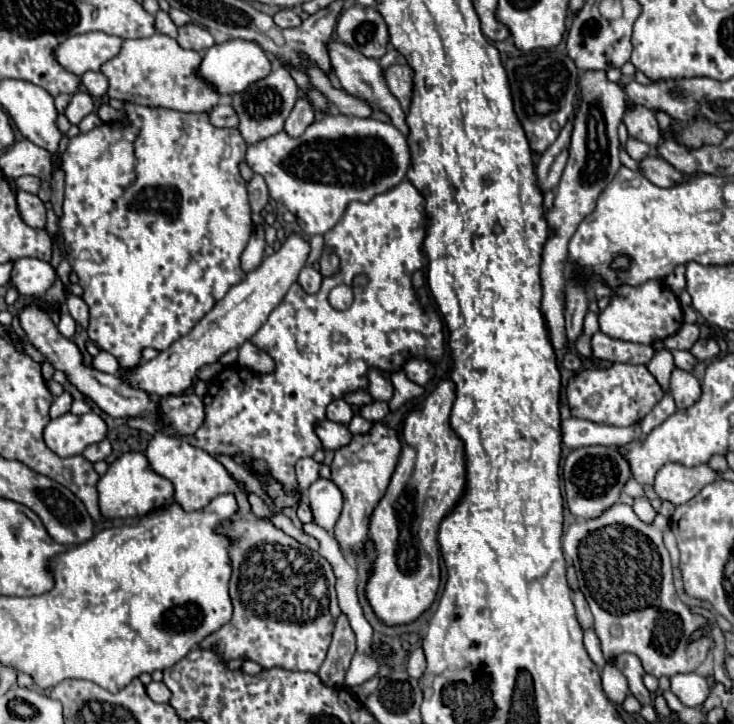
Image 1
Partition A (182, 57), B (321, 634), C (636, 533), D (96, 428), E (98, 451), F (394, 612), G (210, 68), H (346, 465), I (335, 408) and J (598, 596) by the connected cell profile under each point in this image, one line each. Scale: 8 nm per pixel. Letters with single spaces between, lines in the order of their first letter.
A
B
C J
D
E
F
G
H
I

